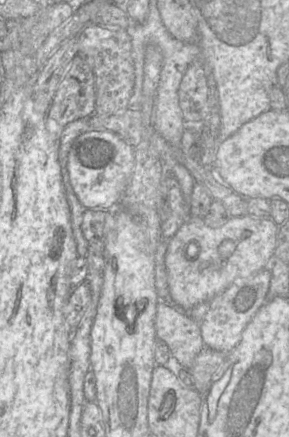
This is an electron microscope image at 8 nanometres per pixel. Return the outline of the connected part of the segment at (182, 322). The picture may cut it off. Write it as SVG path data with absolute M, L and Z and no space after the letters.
M159 301L155 315L156 339L164 341L171 355L178 363L189 369L205 346L200 330L200 323L189 317L189 313L174 305Z

